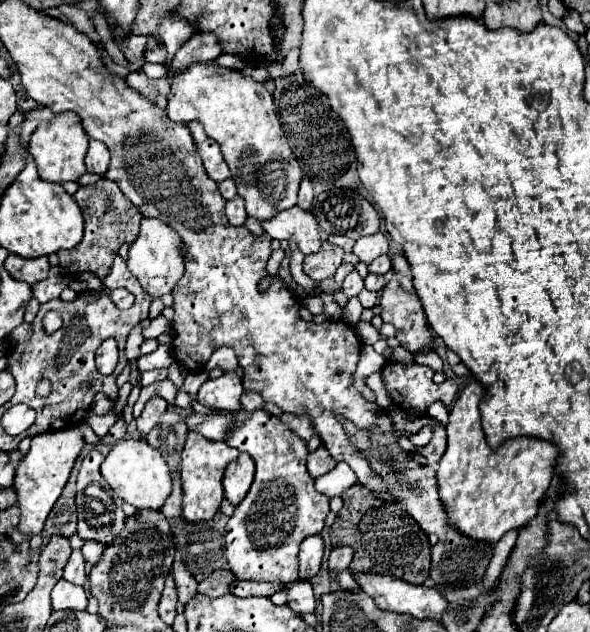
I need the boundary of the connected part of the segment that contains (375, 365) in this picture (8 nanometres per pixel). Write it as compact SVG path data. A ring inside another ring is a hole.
M363 346L361 348L361 354L359 354L359 362L357 362L357 370L353 374L353 380L355 380L355 388L367 398L367 400L375 400L375 394L371 392L371 388L367 388L365 380L369 374L373 372L379 372L385 364L385 358L381 354L377 354L373 350L373 346Z

